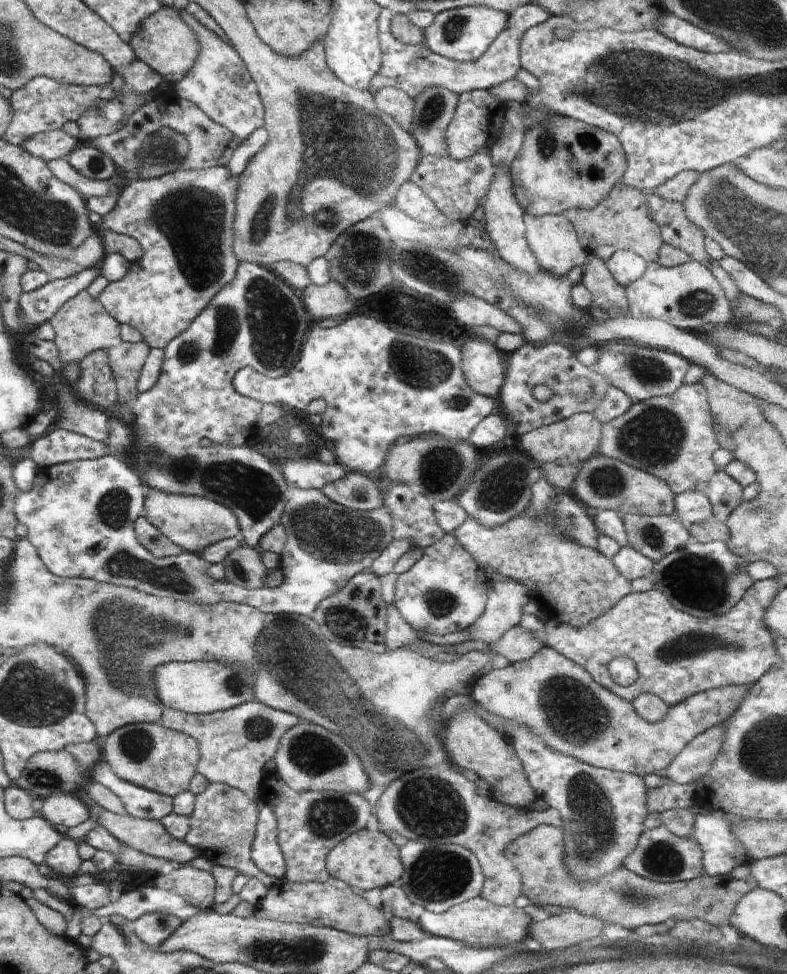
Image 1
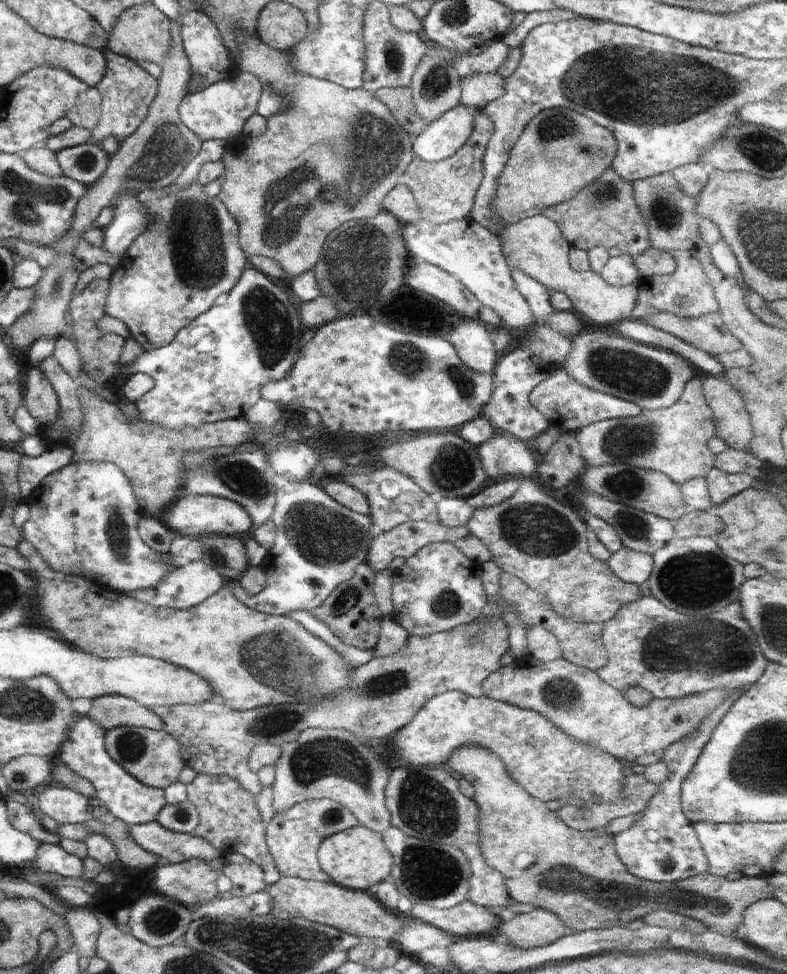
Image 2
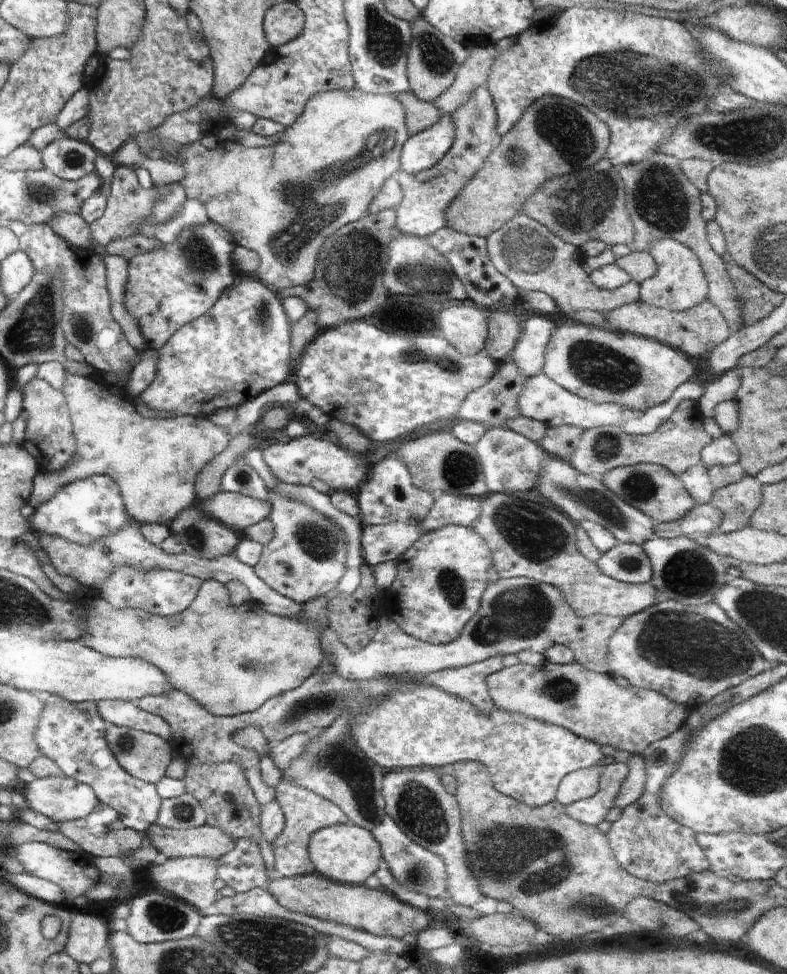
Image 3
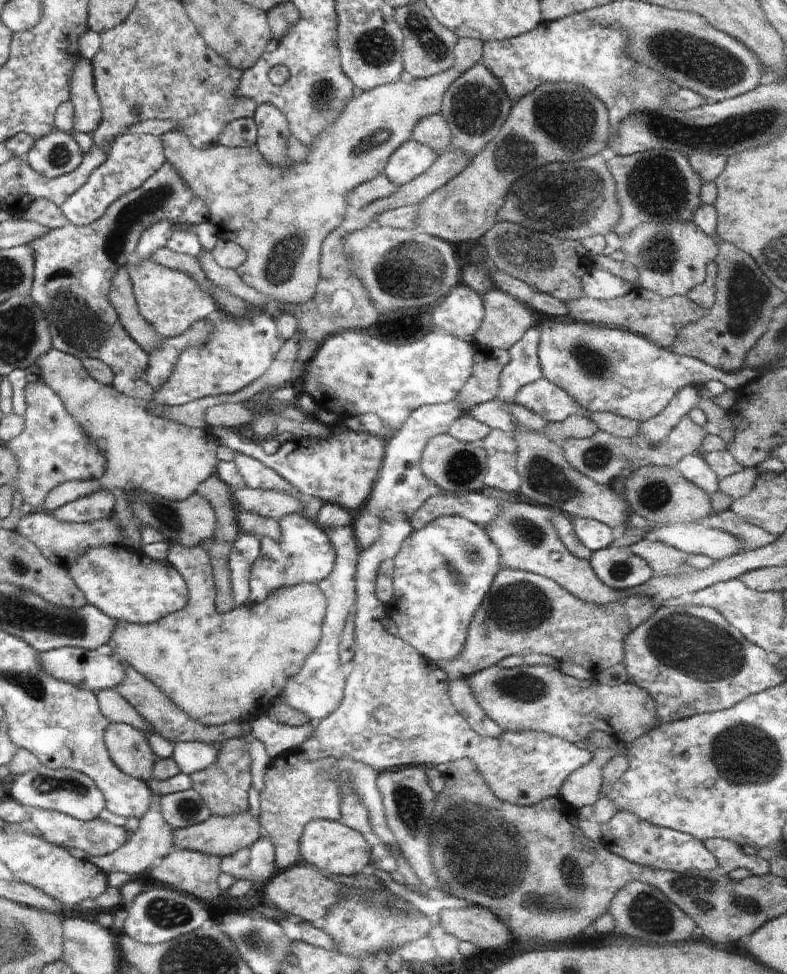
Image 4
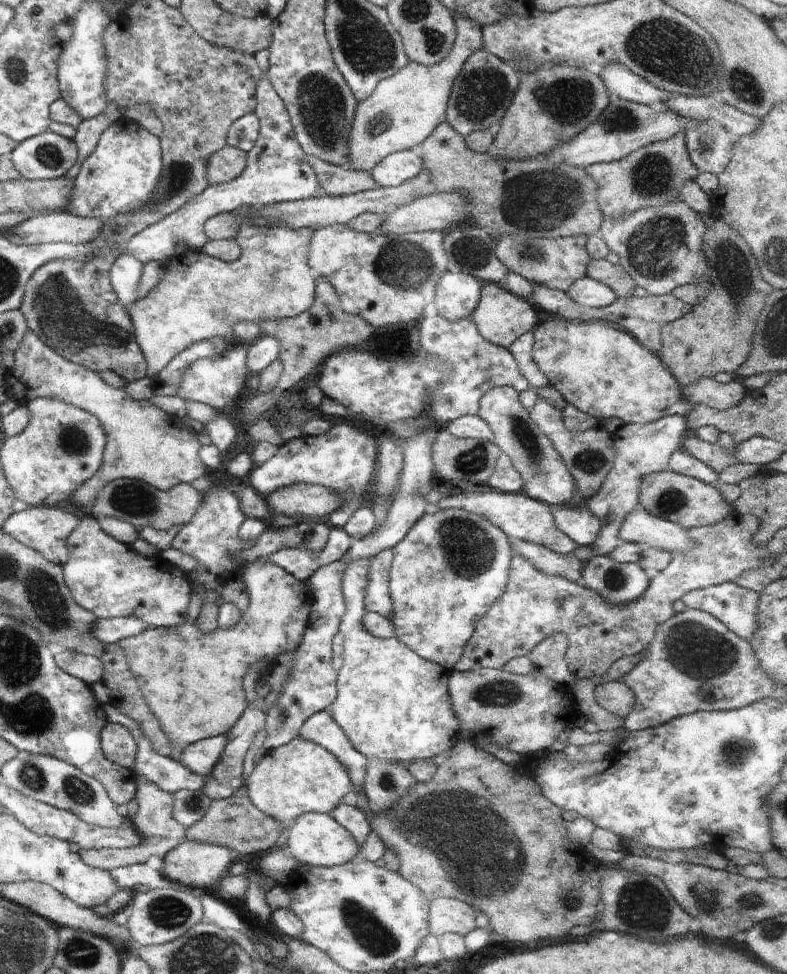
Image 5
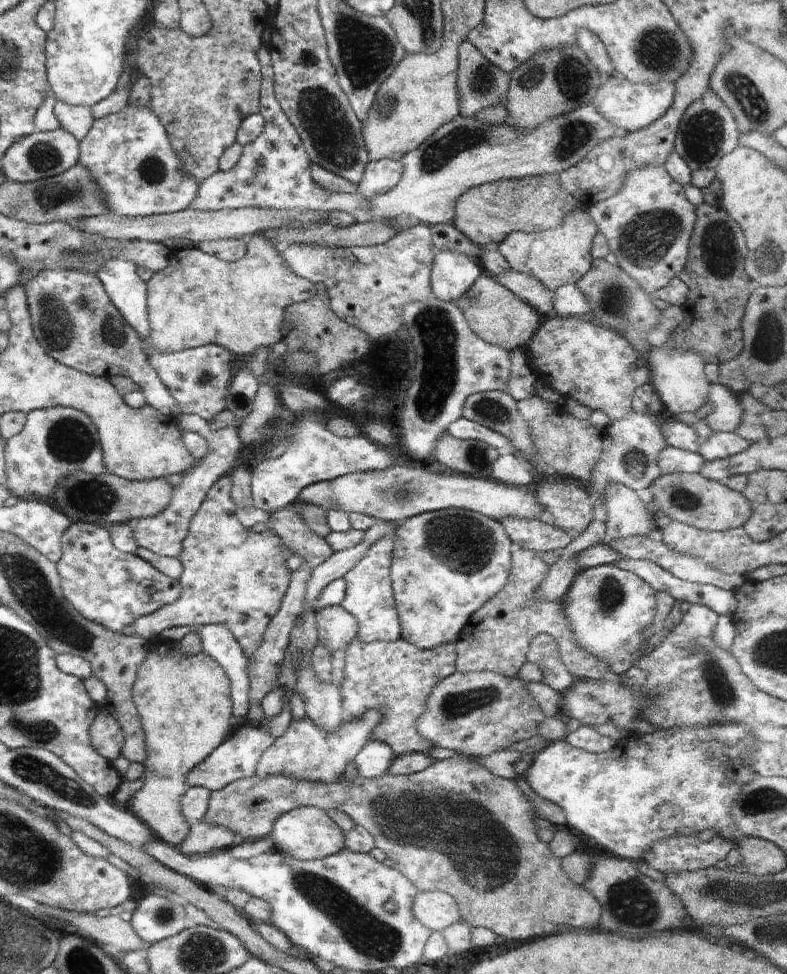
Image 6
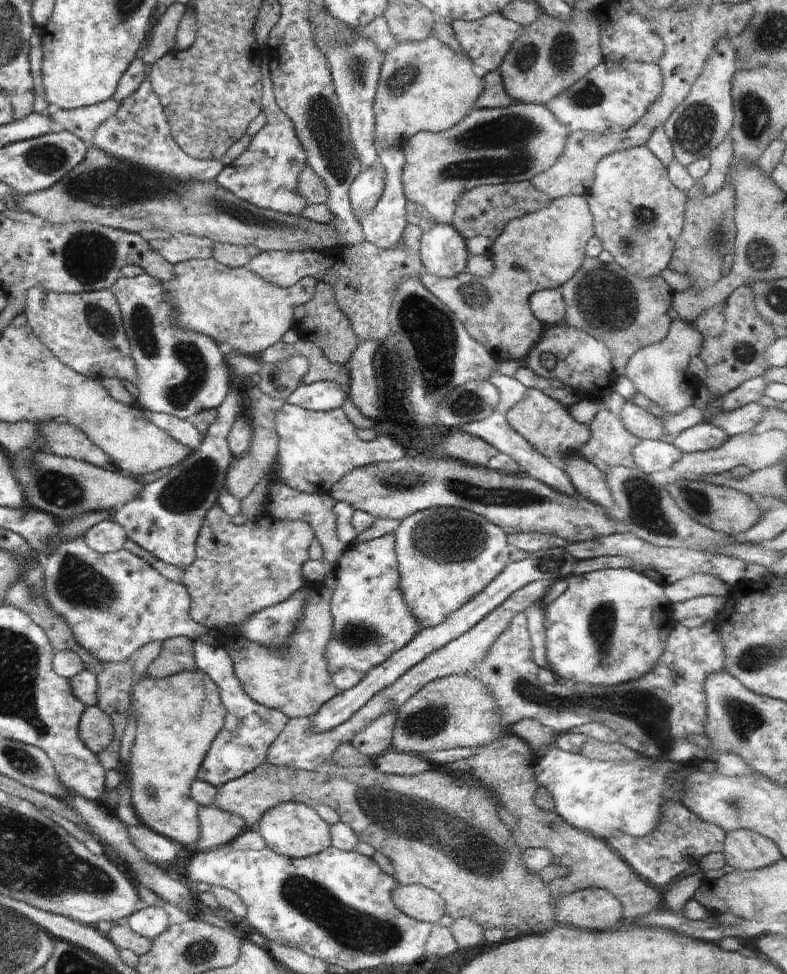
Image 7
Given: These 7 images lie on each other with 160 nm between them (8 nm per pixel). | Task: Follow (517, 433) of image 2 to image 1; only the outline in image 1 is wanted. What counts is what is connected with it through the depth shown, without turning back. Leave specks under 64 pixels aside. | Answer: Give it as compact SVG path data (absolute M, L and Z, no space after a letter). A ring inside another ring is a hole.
M548 342L539 346L525 343L518 350L512 352L508 368L504 374L504 384L500 388L500 395L497 402L504 404L504 410L508 414L507 421L519 427L519 433L524 435L536 428L565 420L577 413L590 413L596 404L580 404L572 394L570 394L570 380L580 378L580 376L596 376L600 378L594 367L586 367L572 350L556 342ZM534 386L550 386L554 390L555 396L546 402L538 402L532 396Z

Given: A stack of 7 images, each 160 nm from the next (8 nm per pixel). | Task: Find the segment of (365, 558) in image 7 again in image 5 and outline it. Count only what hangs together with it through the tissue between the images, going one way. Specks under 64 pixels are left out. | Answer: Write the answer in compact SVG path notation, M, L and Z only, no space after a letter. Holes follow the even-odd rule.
M391 549L379 552L370 561L369 582L366 588L364 606L366 612L375 612L391 620L393 602L389 593L389 572L393 561Z

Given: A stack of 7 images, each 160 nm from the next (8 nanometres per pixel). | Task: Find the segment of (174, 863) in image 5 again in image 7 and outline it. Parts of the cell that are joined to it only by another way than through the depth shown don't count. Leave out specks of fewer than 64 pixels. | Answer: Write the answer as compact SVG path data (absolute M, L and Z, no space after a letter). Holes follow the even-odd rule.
M216 806L199 808L199 837L192 844L197 851L209 851L231 843L246 828L240 818Z

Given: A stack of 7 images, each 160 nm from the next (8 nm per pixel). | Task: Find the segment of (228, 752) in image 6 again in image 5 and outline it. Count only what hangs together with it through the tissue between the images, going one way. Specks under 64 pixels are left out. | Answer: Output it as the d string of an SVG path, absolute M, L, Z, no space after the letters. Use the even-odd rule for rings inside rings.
M103 704L102 709L106 714L107 721L111 723L118 723L124 725L132 733L137 743L137 753L134 760L134 767L132 772L136 774L136 777L142 775L147 781L153 782L156 786L164 789L164 792L172 793L178 792L179 790L186 789L189 791L200 791L204 784L204 777L198 776L193 772L190 772L184 765L181 765L178 759L168 758L162 756L156 749L153 749L150 739L142 732L140 725L128 715L125 715L120 709L110 704Z

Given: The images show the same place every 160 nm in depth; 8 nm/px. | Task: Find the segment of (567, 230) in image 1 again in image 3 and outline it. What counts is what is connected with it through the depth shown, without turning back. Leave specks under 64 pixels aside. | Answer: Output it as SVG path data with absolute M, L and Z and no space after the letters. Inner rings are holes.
M522 212L487 236L488 258L518 290L548 293L564 314L576 311L607 313L622 305L638 302L639 285L630 280L617 289L598 288L584 272L583 251L552 234L545 224Z

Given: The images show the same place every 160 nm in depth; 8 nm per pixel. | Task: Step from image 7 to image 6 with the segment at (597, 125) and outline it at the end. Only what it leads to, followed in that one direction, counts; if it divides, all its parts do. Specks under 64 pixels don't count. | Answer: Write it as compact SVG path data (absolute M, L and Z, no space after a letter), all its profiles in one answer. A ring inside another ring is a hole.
M614 76L612 79L602 80L601 85L594 93L588 104L594 107L602 116L613 120L613 123L626 132L637 132L644 129L651 122L658 120L666 114L672 106L675 97L675 84L660 81L654 84L631 83L624 76Z

